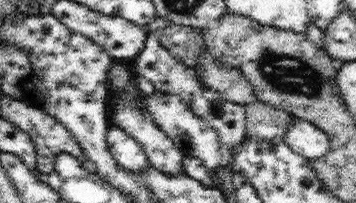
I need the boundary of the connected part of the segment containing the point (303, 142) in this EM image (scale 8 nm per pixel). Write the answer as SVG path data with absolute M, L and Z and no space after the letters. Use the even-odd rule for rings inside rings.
M292 116L284 141L307 160L320 159L330 149L329 139L321 128L295 116Z

